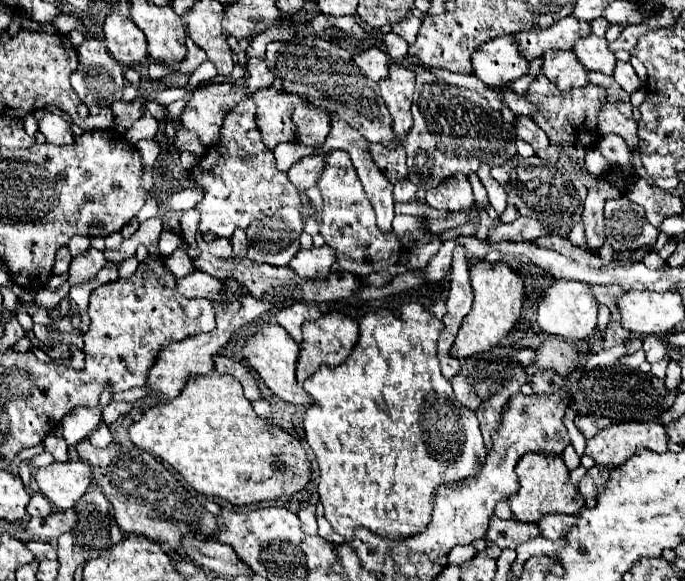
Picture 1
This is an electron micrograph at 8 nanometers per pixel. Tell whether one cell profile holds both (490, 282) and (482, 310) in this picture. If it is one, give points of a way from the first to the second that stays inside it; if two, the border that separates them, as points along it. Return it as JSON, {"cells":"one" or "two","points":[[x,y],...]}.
{"cells":"one","points":[[488,296]]}

